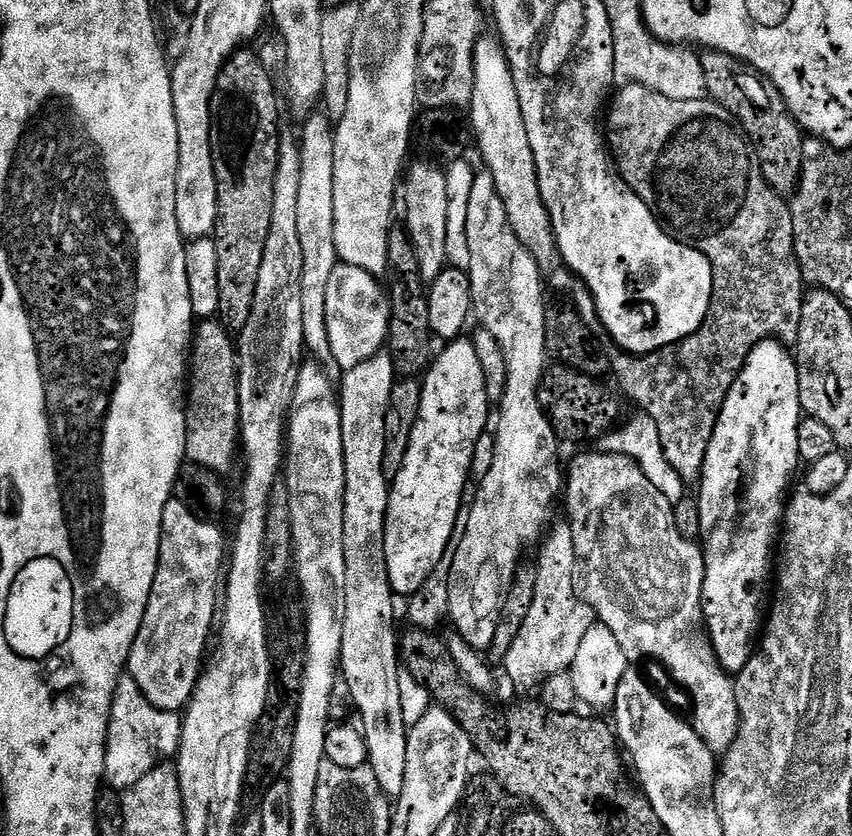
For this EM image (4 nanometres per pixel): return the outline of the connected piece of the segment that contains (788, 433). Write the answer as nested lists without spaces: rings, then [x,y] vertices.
[[[765,338],[752,347],[752,352],[744,359],[744,365],[740,367],[740,372],[736,376],[736,381],[730,386],[723,404],[720,405],[720,413],[714,426],[714,434],[710,438],[710,446],[706,450],[704,465],[700,467],[698,479],[698,499],[700,501],[700,536],[702,537],[702,547],[704,549],[704,585],[702,586],[702,598],[704,599],[704,625],[708,628],[708,637],[712,640],[714,654],[718,658],[721,668],[729,674],[738,674],[748,665],[754,651],[754,640],[752,635],[759,633],[762,628],[762,612],[760,616],[760,599],[764,596],[763,580],[768,576],[768,559],[773,559],[772,543],[777,543],[778,529],[781,527],[786,507],[786,497],[789,495],[790,487],[788,483],[792,480],[792,475],[796,472],[796,467],[802,464],[798,450],[798,432],[802,419],[802,409],[800,407],[800,375],[796,369],[796,362],[791,351],[779,339]]]

